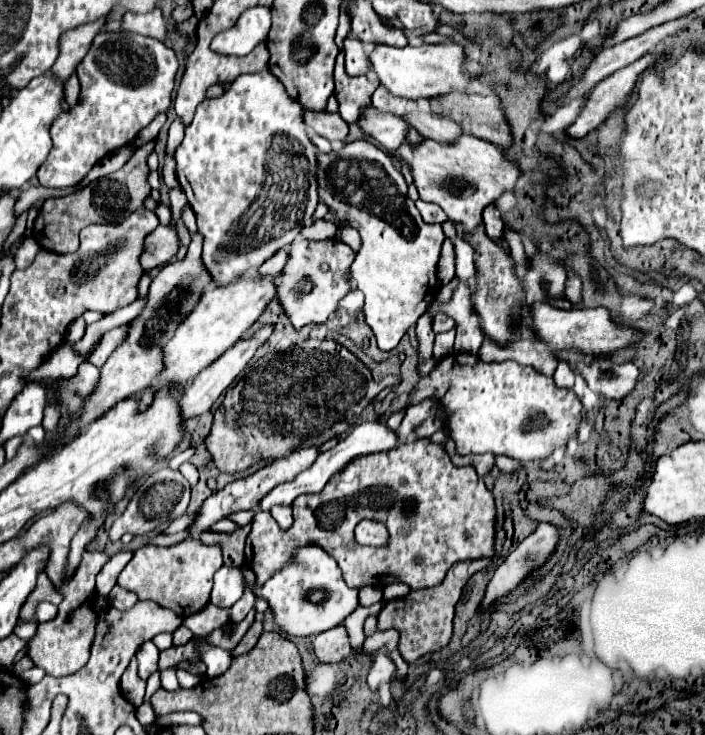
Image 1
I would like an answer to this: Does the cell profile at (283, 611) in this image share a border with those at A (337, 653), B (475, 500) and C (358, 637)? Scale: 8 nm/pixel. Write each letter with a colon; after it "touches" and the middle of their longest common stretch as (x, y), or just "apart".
A: touches (326, 630)
B: touches (325, 552)
C: touches (349, 614)

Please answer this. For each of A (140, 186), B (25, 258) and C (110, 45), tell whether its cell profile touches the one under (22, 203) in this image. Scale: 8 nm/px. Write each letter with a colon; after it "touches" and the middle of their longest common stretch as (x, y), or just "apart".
A: touches (62, 196)
B: apart
C: touches (54, 188)

